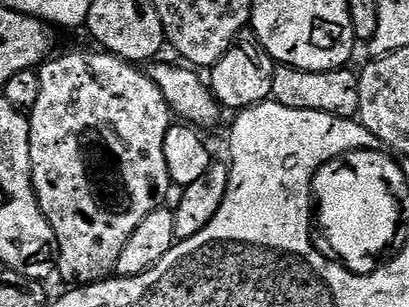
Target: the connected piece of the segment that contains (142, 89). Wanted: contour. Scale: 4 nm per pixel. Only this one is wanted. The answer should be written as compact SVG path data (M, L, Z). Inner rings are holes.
M107 51L96 53L64 53L60 58L49 59L39 66L40 90L38 103L30 110L28 130L30 131L30 163L32 164L32 186L36 192L38 203L42 207L42 215L50 223L58 243L58 277L65 281L65 286L79 287L81 285L95 285L115 274L118 255L122 255L122 247L126 247L126 239L134 235L134 227L150 215L150 211L161 208L168 197L168 189L173 188L170 171L166 167L166 131L174 124L172 108L166 103L162 91L148 78L147 72L139 73L135 64L123 61Z

